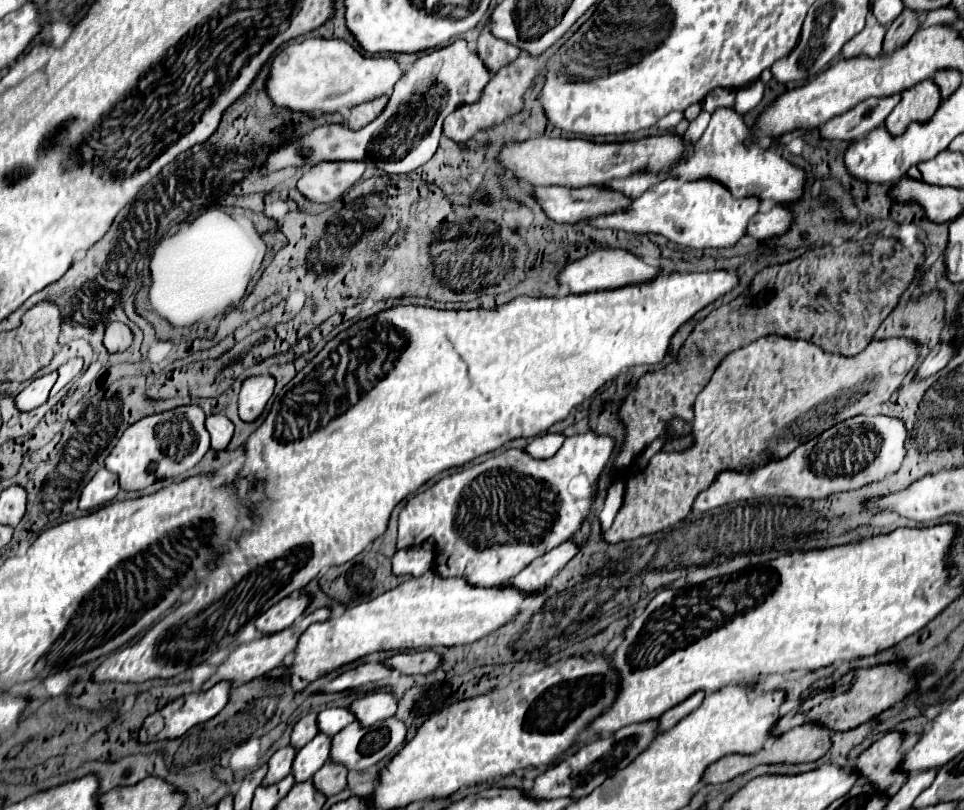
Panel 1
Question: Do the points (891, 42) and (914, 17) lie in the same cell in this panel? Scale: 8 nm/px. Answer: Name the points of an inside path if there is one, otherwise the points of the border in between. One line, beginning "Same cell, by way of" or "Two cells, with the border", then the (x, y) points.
Same cell, by way of (905, 31)

